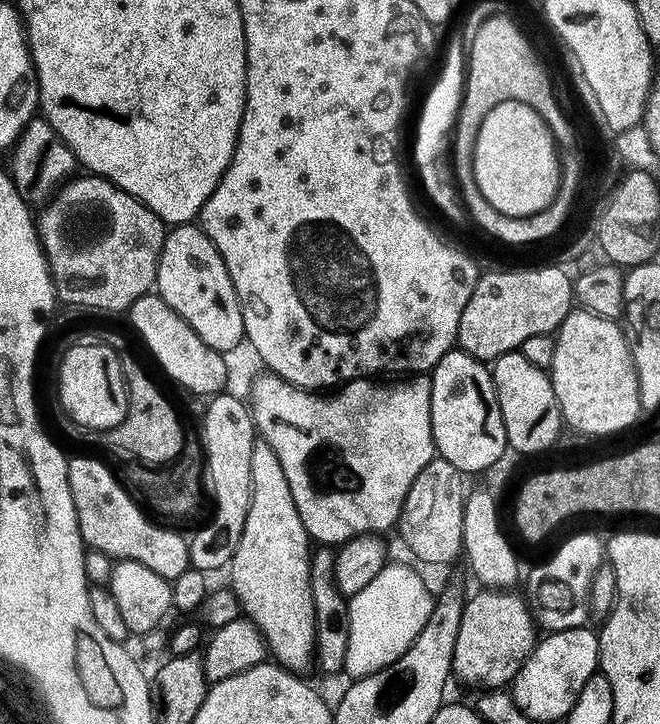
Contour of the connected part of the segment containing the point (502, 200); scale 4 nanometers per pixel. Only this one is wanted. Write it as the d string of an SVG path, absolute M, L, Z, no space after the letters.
M499 102L478 130L473 152L474 178L482 198L507 216L533 216L550 206L559 190L560 159L547 123L528 104Z

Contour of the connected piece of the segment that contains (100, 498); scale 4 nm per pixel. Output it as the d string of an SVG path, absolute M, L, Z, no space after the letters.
M73 455L68 461L68 481L80 533L88 548L112 557L113 561L142 562L142 566L150 566L154 574L169 582L188 569L189 541L172 529L175 527L153 522L149 513L128 497L129 489L116 481L115 474L102 461Z

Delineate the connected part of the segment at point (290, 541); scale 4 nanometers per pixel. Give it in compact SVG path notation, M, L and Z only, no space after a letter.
M257 442L250 454L250 482L252 483L252 501L246 514L246 526L242 530L242 538L232 555L230 588L235 592L240 603L241 613L252 621L264 643L268 646L271 659L281 668L297 674L303 668L312 668L316 655L316 615L312 601L310 586L310 537L302 526L302 518L298 514L298 506L294 506L294 494L290 494L290 482L286 482L286 473L282 470L282 462L278 462L278 454L263 442Z

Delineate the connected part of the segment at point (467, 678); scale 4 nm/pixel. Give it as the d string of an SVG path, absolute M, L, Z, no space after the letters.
M480 590L477 596L467 597L462 610L462 626L458 626L458 642L454 642L452 676L476 690L500 690L511 685L520 667L538 643L538 625L527 603L512 590Z

